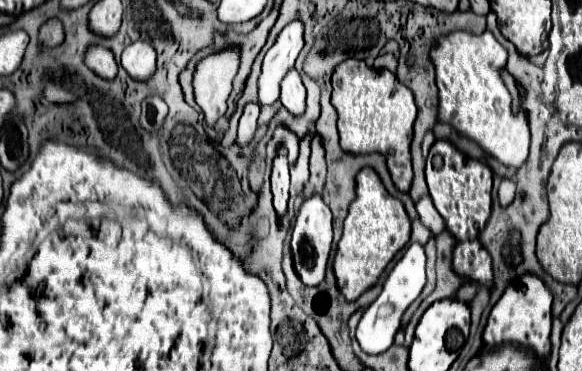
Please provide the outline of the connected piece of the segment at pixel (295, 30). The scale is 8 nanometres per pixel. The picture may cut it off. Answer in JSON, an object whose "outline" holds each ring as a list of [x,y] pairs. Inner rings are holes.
{"outline":[[[300,19],[290,21],[276,43],[268,49],[262,65],[262,75],[258,79],[258,101],[274,103],[280,97],[280,81],[290,67],[294,67],[296,57],[304,47],[304,23]]]}

